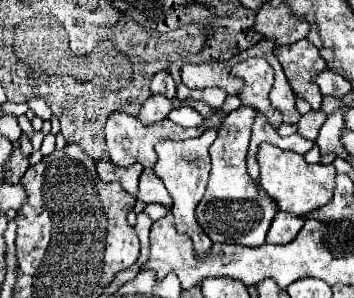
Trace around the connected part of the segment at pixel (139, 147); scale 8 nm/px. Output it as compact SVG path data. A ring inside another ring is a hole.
M115 112L107 118L107 124L105 124L105 138L107 138L107 152L111 156L111 162L115 166L133 166L135 162L139 162L141 166L147 166L147 164L155 164L157 162L157 154L153 150L153 146L159 142L159 140L187 140L187 138L197 138L203 134L203 128L183 128L179 124L173 124L171 120L161 120L161 122L155 122L153 126L143 126L139 122L139 118L135 116L129 116L125 112Z

